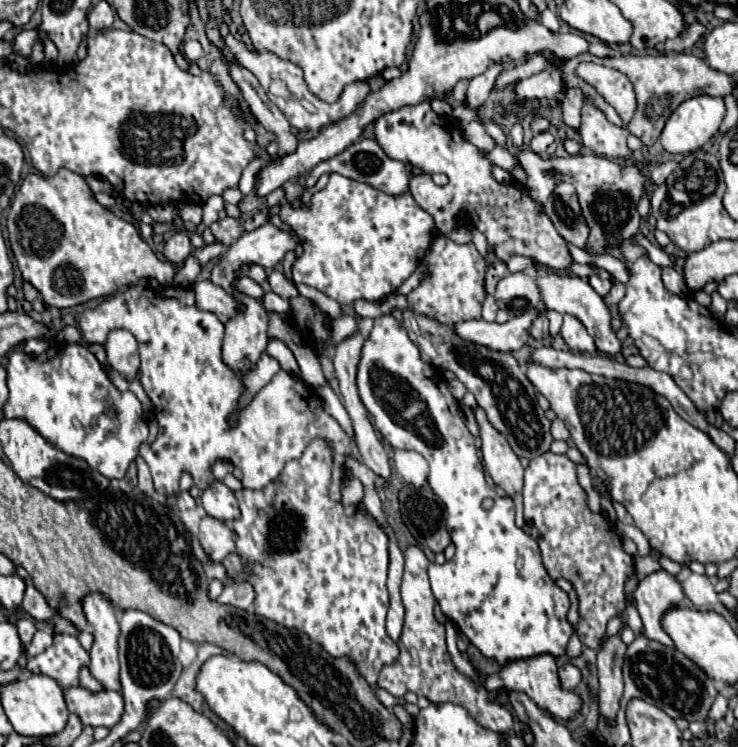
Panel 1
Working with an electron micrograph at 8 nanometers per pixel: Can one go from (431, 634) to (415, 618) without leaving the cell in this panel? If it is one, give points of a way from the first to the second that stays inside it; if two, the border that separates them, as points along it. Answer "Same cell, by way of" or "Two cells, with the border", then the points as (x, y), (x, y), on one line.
Same cell, by way of (419, 627)

